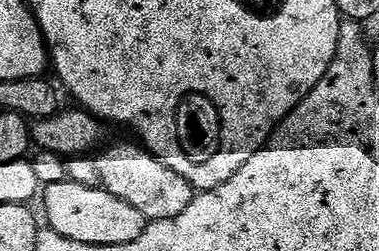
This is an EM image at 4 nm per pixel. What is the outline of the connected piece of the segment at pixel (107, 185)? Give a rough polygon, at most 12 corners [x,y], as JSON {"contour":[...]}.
{"contour":[[141,146],[95,163],[102,190],[148,221],[180,217],[193,185]]}

